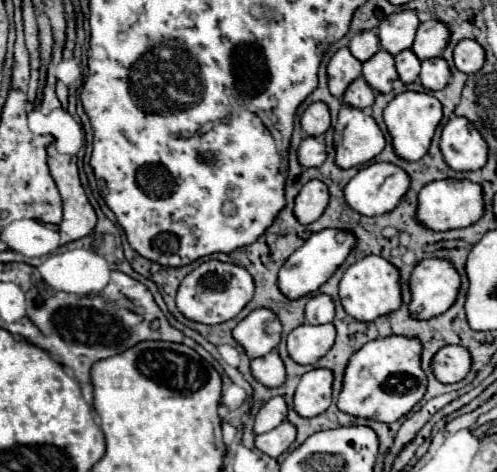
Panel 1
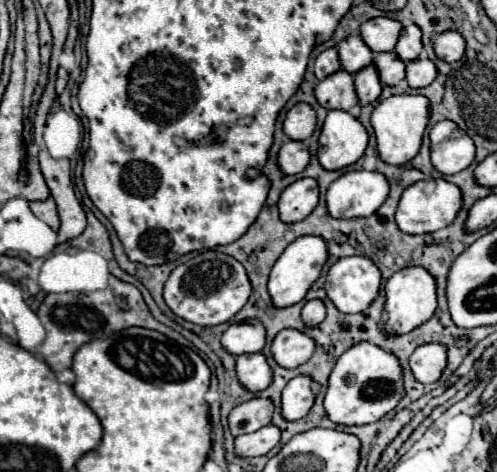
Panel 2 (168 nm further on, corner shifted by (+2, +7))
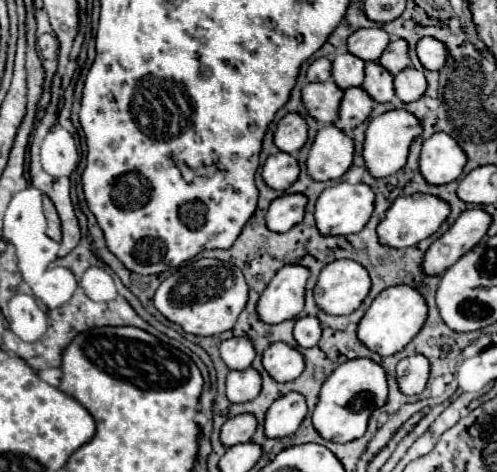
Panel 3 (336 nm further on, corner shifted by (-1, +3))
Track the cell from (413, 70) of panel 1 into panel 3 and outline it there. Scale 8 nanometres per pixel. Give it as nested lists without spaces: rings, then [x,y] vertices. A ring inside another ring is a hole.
[[[369,61],[365,67],[363,89],[379,103],[393,101],[393,97],[395,97],[393,75],[387,69],[383,69],[377,61]]]

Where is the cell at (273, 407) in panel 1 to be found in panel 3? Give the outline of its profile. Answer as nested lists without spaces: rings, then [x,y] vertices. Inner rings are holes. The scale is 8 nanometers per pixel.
[[[243,413],[243,415],[235,415],[231,419],[225,421],[225,425],[221,427],[221,443],[225,447],[233,447],[237,443],[245,443],[251,441],[253,433],[257,431],[257,419],[251,413]]]

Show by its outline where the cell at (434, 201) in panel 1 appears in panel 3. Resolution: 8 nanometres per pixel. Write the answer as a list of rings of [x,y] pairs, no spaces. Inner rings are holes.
[[[423,193],[403,195],[397,197],[397,201],[393,201],[393,205],[387,209],[385,217],[381,219],[381,225],[377,227],[377,233],[381,237],[381,243],[387,243],[389,247],[397,247],[397,249],[411,247],[433,235],[441,227],[441,223],[449,217],[449,213],[451,213],[451,205],[437,195],[423,195]]]

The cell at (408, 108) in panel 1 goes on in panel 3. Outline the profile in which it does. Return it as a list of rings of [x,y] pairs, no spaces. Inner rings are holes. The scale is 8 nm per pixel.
[[[391,109],[375,119],[371,119],[367,131],[365,131],[365,147],[363,147],[363,157],[369,173],[373,177],[389,177],[397,173],[399,169],[405,167],[409,147],[411,143],[423,133],[421,121],[409,113],[407,109]]]

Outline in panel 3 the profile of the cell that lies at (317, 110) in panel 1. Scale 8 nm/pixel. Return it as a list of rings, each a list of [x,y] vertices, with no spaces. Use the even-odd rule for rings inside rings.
[[[287,113],[277,125],[273,141],[281,151],[295,153],[305,145],[307,131],[309,131],[309,125],[299,113]]]

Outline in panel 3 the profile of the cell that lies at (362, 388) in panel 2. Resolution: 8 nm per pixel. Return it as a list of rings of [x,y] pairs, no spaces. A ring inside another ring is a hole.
[[[357,357],[341,363],[323,383],[319,393],[319,403],[313,411],[315,429],[331,441],[347,443],[365,435],[369,417],[375,409],[381,409],[387,403],[387,371],[373,359]]]

